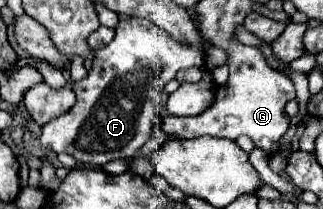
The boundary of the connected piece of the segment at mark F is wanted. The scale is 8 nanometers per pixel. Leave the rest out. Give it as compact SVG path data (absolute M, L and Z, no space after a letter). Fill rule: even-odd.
M146 18L122 20L116 26L114 40L96 50L94 66L88 76L72 84L76 94L72 110L42 128L42 148L60 154L68 152L70 146L70 156L78 160L80 168L98 168L110 160L134 156L134 152L150 138L152 130L162 122L162 88L166 82L170 82L178 70L202 66L204 58L200 50L174 42L162 26ZM138 72L152 72L152 80L148 84L136 84ZM124 86L130 90L122 90Z

